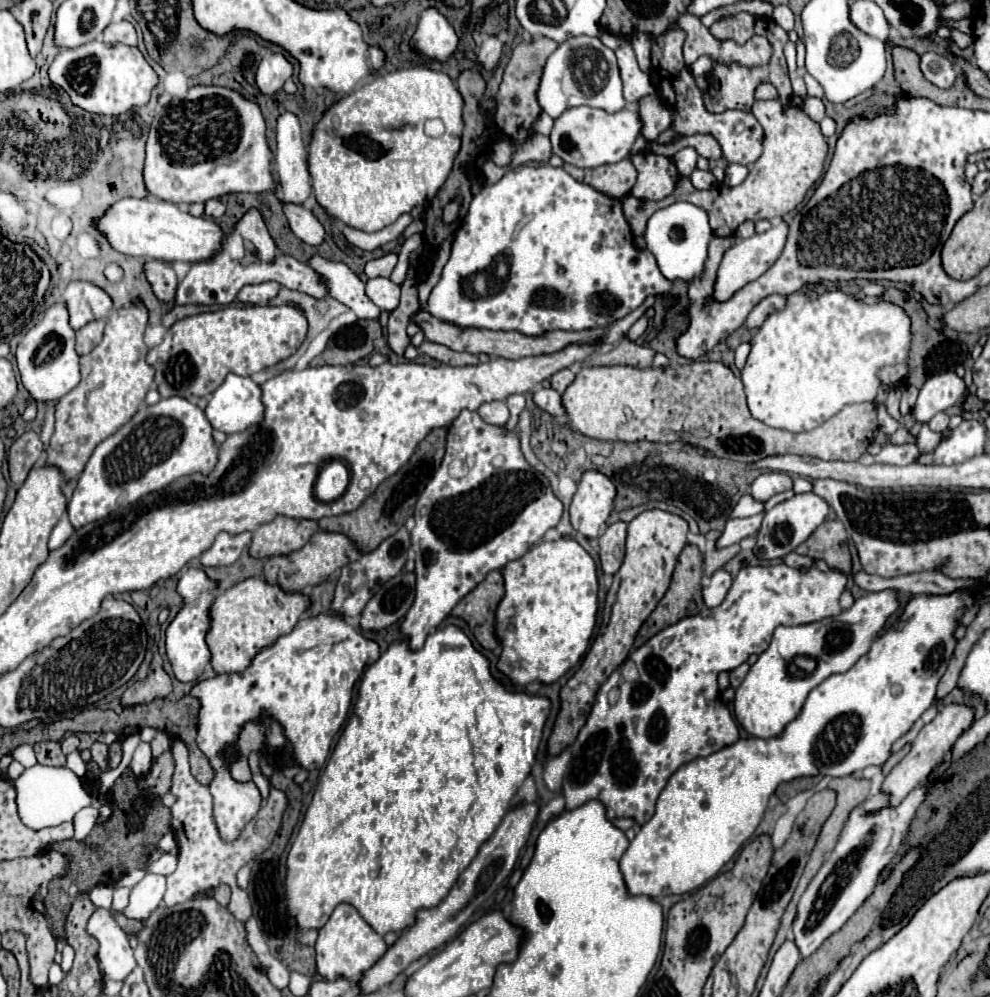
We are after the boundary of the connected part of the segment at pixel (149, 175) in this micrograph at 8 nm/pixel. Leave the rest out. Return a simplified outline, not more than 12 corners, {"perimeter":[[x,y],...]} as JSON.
{"perimeter":[[195,85],[151,123],[171,203],[277,191],[255,101]]}

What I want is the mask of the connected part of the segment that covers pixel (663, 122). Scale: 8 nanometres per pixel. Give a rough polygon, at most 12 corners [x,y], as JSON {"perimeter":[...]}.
{"perimeter":[[655,97],[639,101],[643,137],[657,137],[673,125],[671,113]]}

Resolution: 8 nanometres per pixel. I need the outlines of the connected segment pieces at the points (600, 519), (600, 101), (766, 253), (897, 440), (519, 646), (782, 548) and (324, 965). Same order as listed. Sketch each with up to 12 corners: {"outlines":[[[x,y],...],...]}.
{"outlines":[[[585,471],[571,501],[571,525],[599,537],[615,485]],[[573,37],[547,59],[539,105],[621,111],[615,53]],[[789,223],[739,239],[723,257],[715,299],[727,301],[781,255]],[[900,427],[890,437],[896,445],[916,443],[917,438]],[[541,541],[503,569],[499,671],[553,683],[585,655],[597,567]],[[815,493],[775,505],[763,517],[753,553],[783,559],[825,521]],[[337,905],[315,943],[327,981],[359,981],[387,945],[353,905]]]}

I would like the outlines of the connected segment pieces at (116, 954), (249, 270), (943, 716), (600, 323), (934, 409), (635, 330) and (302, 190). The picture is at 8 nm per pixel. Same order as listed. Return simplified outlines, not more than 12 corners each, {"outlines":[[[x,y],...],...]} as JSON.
{"outlines":[[[95,909],[87,933],[99,941],[103,979],[123,981],[137,963],[111,909]],[[259,211],[217,257],[191,265],[177,305],[229,305],[243,285],[277,281],[315,299],[319,273],[275,247]],[[967,705],[941,707],[883,779],[899,805],[973,723]],[[523,165],[473,197],[427,311],[607,327],[673,283],[621,201]],[[955,371],[929,377],[919,389],[913,419],[927,423],[965,391]],[[654,309],[645,314],[631,326],[627,337],[635,341],[648,328],[648,320],[653,317]],[[277,117],[275,169],[287,203],[311,185],[299,117]]]}

